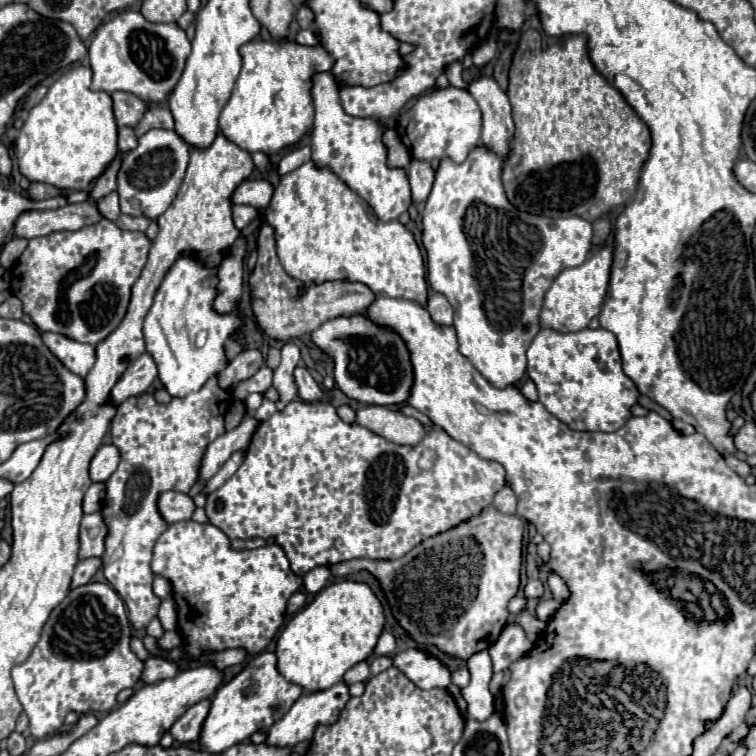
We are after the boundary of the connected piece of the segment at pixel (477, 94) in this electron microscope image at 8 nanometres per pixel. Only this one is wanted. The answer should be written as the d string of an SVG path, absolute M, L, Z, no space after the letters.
M490 76L474 78L468 84L468 92L474 96L482 110L482 144L492 148L496 154L506 156L508 142L514 134L506 92Z

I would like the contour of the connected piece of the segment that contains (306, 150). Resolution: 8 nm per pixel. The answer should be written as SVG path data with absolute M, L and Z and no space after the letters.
M302 144L300 148L296 146L296 148L288 150L288 152L280 158L280 162L278 162L278 168L276 168L278 176L284 176L284 174L288 174L288 172L296 170L296 168L298 168L298 166L302 166L304 162L308 162L308 160L310 160L310 156L312 156L312 150L310 150L310 146L308 146L308 144Z

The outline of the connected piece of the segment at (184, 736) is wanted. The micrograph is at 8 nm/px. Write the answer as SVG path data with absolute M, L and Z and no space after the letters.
M202 700L198 704L194 704L192 708L188 708L170 728L170 734L174 736L176 742L180 744L192 744L200 740L200 732L202 732L202 724L206 720L210 712L210 700Z

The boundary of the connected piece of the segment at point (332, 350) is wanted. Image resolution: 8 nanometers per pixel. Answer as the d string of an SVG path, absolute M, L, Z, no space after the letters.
M366 314L338 316L318 326L310 334L310 340L334 364L334 382L348 398L370 406L402 406L408 402L414 368L410 350L394 328L380 326Z

